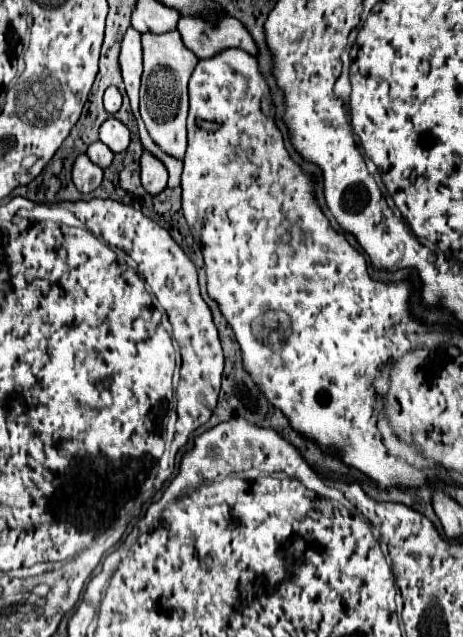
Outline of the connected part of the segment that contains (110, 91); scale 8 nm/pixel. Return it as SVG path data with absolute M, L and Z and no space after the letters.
M108 86L106 92L104 92L104 108L110 114L114 114L116 110L120 110L120 106L122 106L122 94L120 94L120 90L116 86Z

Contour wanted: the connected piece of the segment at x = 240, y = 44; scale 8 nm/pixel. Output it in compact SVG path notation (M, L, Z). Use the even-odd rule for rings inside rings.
M224 12L216 14L214 20L206 16L180 14L176 28L182 36L184 46L198 58L214 56L226 48L240 48L248 54L256 54L256 44L252 42L248 30L244 30L244 26L236 18Z

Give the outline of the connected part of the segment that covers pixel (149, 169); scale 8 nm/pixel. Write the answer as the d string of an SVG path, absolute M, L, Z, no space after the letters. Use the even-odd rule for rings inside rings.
M144 150L142 158L140 158L140 168L142 168L142 186L146 192L150 194L158 194L160 190L166 188L168 182L168 170L162 162L158 162L154 158L154 154L150 154L148 150Z

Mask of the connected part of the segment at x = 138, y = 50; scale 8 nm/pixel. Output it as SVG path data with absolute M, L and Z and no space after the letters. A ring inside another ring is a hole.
M128 28L124 38L122 38L120 68L122 68L122 78L124 78L126 92L128 92L128 98L130 98L130 104L132 104L132 112L136 114L140 74L142 74L142 46L140 46L138 30Z

